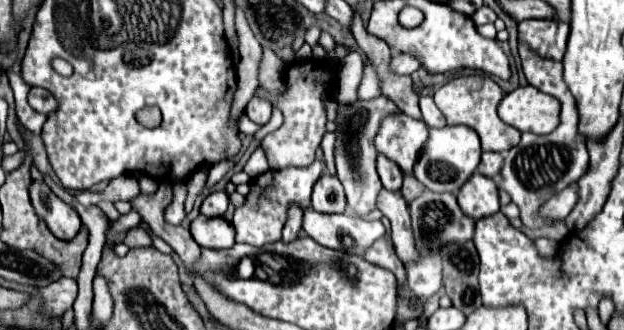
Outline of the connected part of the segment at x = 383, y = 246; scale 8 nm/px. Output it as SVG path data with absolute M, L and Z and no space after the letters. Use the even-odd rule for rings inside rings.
M387 230L387 234L383 238L379 238L371 248L367 248L365 258L377 266L383 266L387 270L391 270L397 276L397 282L405 280L405 268L403 262L399 260L399 256L395 254L395 248L391 244L391 232Z

